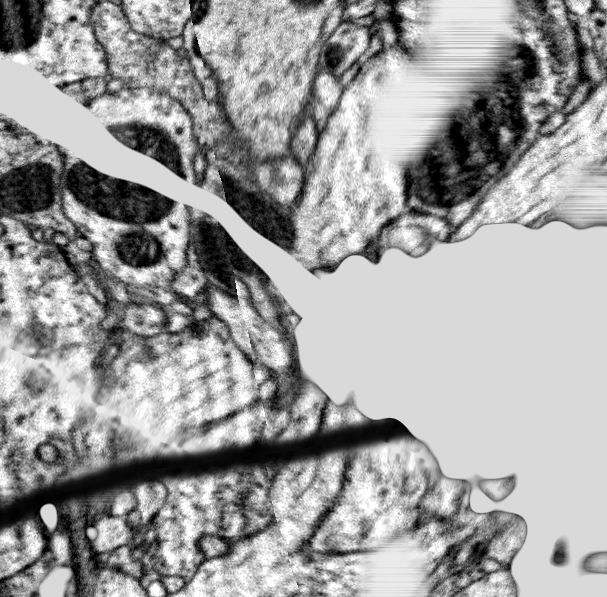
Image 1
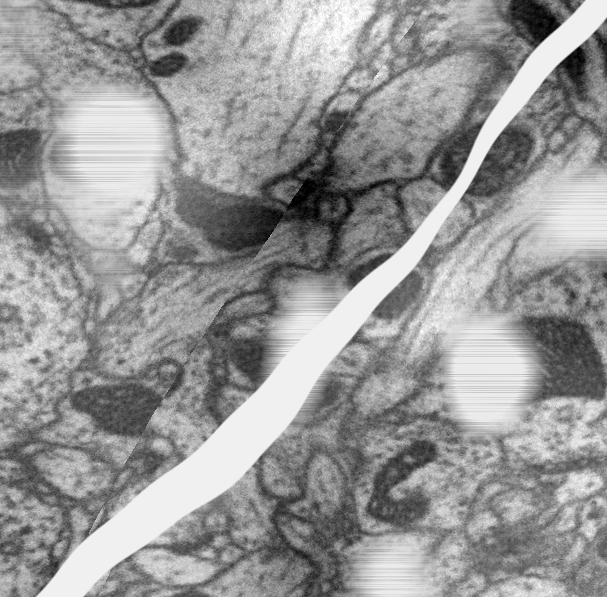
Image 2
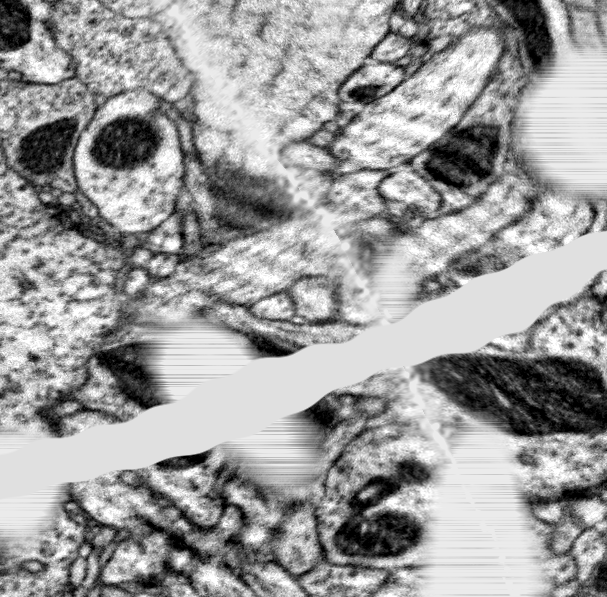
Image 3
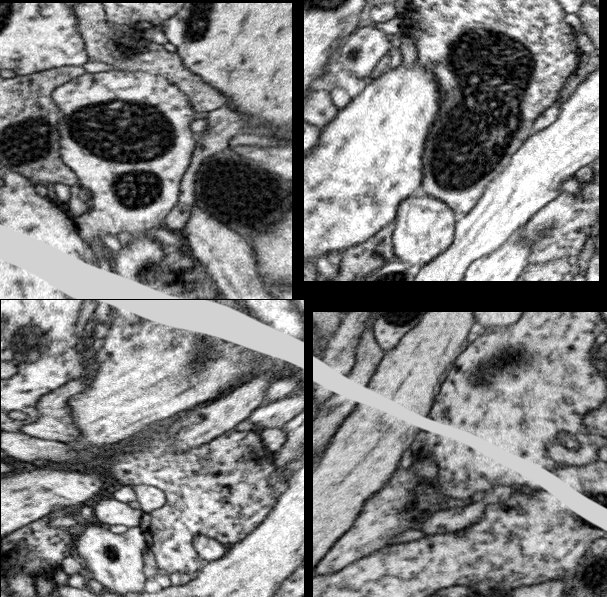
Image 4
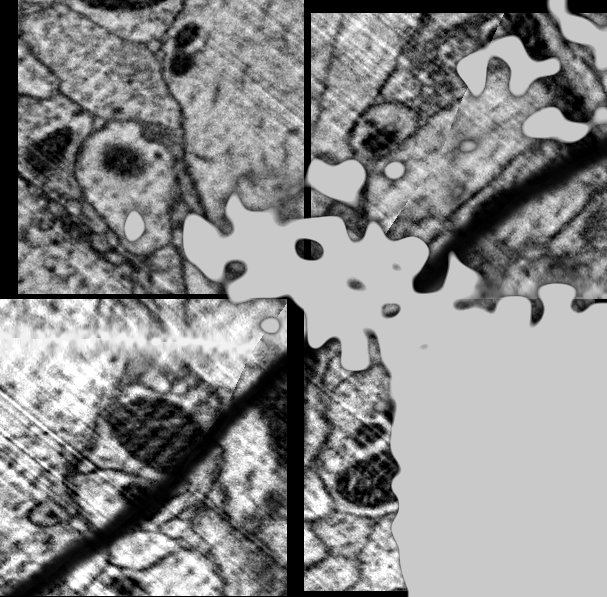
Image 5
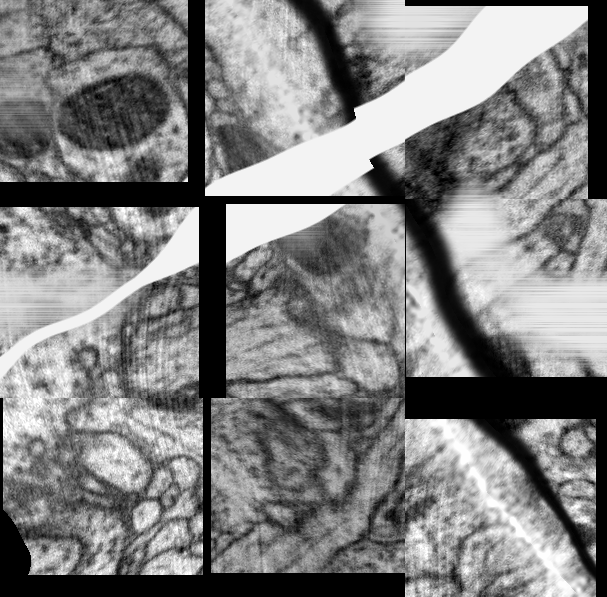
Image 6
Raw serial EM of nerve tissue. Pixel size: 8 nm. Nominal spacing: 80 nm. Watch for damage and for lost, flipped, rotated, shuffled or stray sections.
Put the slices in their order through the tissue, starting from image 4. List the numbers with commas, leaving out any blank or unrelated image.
4, 1, 6, 2, 3, 5

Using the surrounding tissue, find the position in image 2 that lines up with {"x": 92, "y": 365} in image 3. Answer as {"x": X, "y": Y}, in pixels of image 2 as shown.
{"x": 71, "y": 407}

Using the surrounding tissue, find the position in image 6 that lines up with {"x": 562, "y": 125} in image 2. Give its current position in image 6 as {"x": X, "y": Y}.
{"x": 507, "y": 171}

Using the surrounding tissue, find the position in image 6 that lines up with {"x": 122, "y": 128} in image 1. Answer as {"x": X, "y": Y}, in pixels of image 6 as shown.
{"x": 85, "y": 87}

